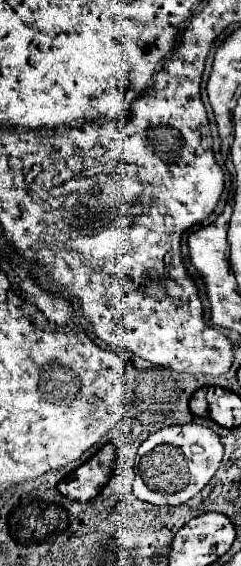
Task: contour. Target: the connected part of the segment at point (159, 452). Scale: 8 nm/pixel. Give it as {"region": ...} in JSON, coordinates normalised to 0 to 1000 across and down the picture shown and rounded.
{"region":[[[834,749],[693,753],[627,767],[577,788],[568,806],[585,845],[552,852],[552,873],[593,887],[660,894],[734,894],[834,869],[842,859],[884,845],[925,809],[925,784],[876,756]]]}

